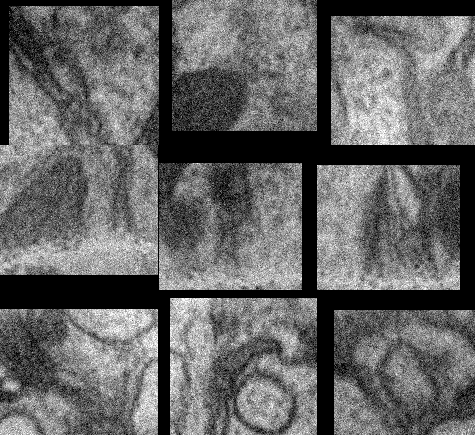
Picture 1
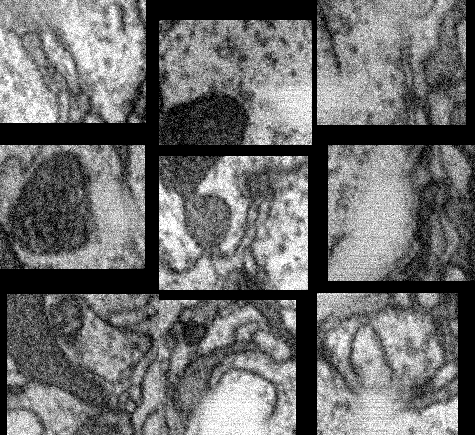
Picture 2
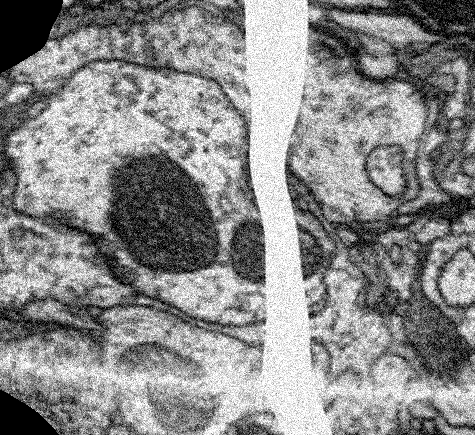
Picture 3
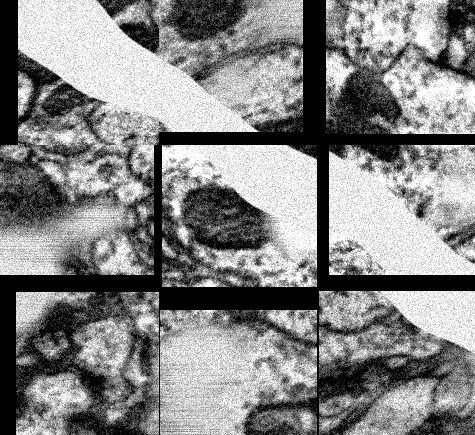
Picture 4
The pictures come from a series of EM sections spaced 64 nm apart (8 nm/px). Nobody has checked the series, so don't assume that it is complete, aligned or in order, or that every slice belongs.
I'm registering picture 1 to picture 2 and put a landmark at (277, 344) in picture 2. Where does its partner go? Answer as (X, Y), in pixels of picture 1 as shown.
(301, 345)

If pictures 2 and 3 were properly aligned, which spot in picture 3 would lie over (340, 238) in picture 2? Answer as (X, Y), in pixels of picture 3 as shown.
(365, 167)

